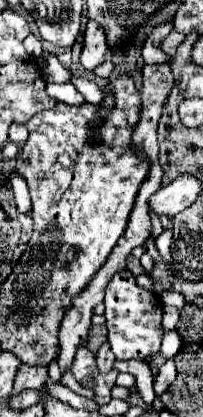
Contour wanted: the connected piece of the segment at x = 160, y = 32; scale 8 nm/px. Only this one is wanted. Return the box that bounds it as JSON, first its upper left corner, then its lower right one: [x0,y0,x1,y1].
[142,18,172,64]

